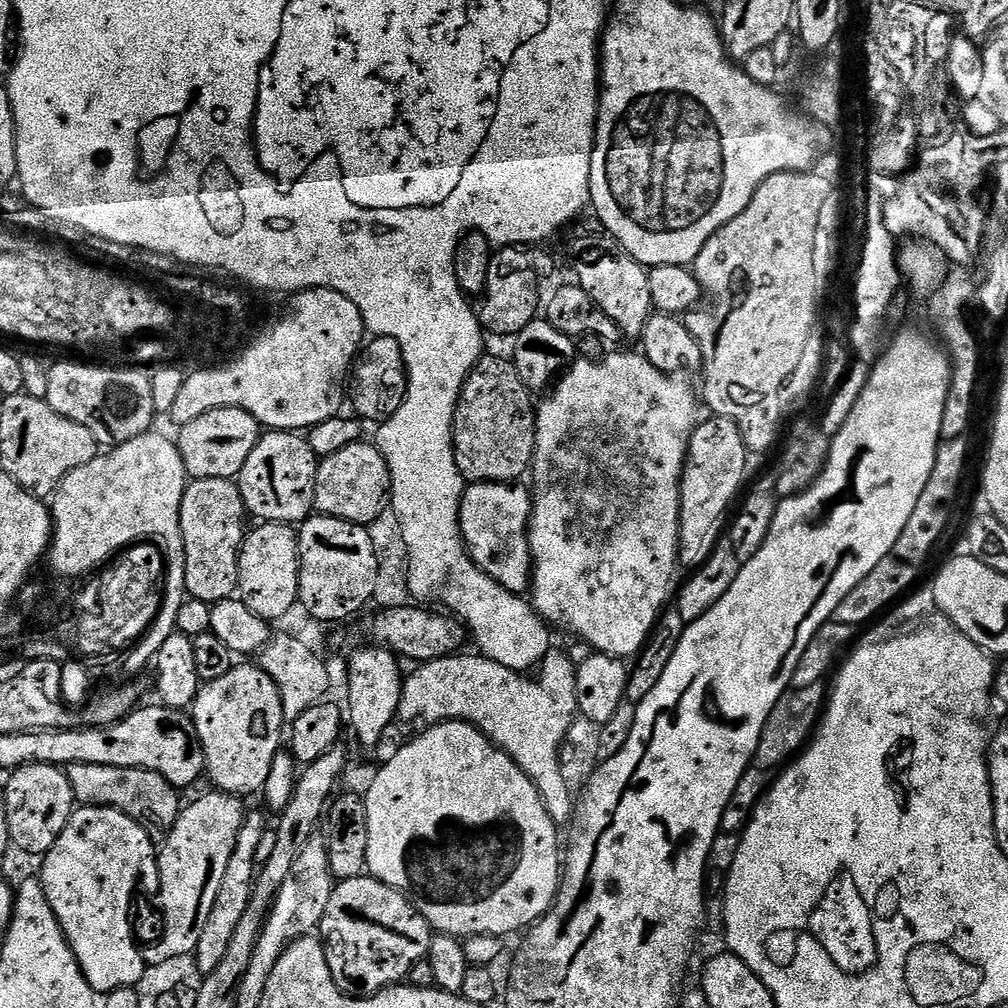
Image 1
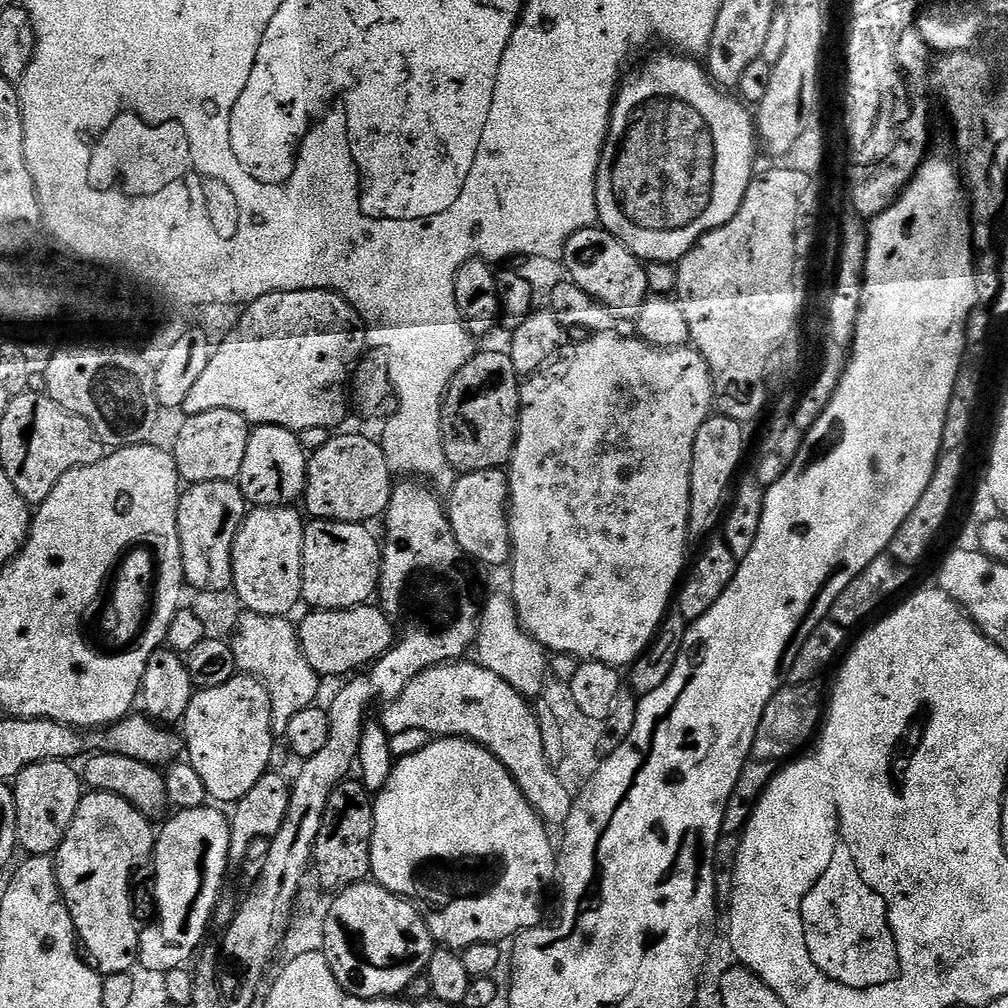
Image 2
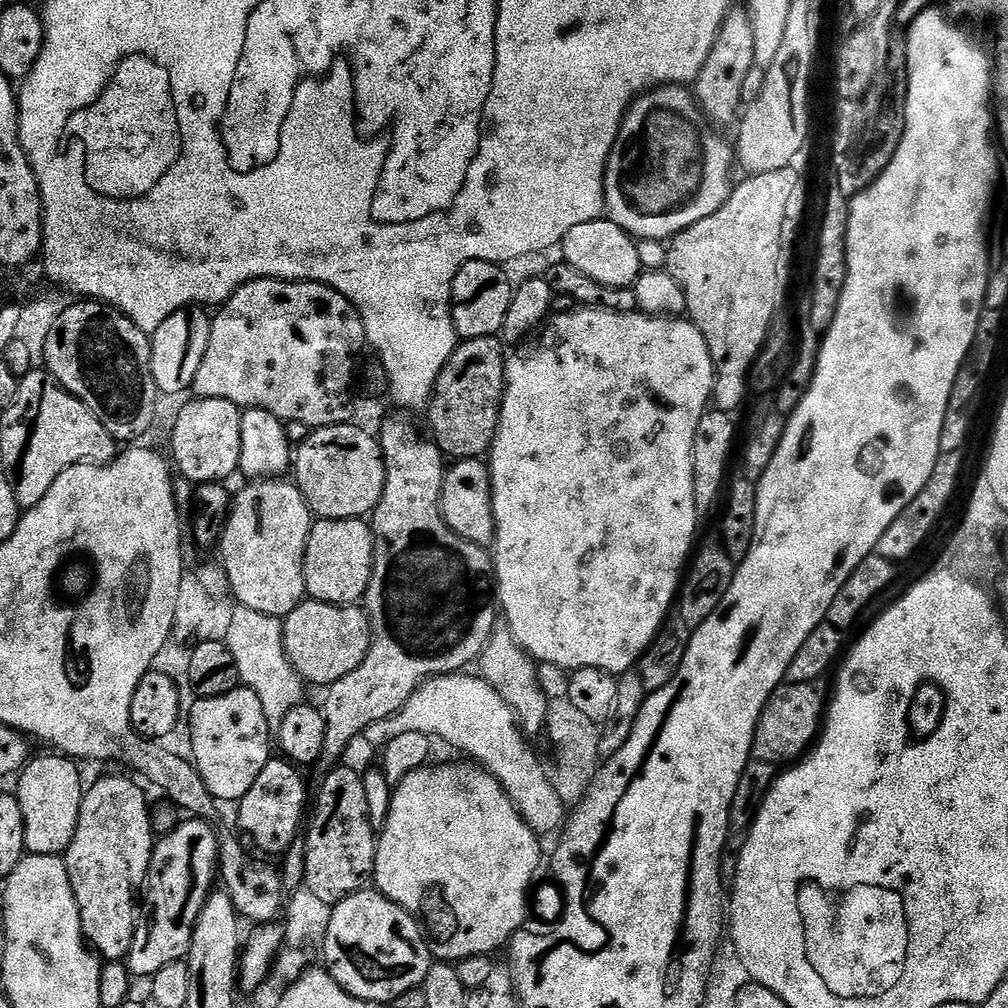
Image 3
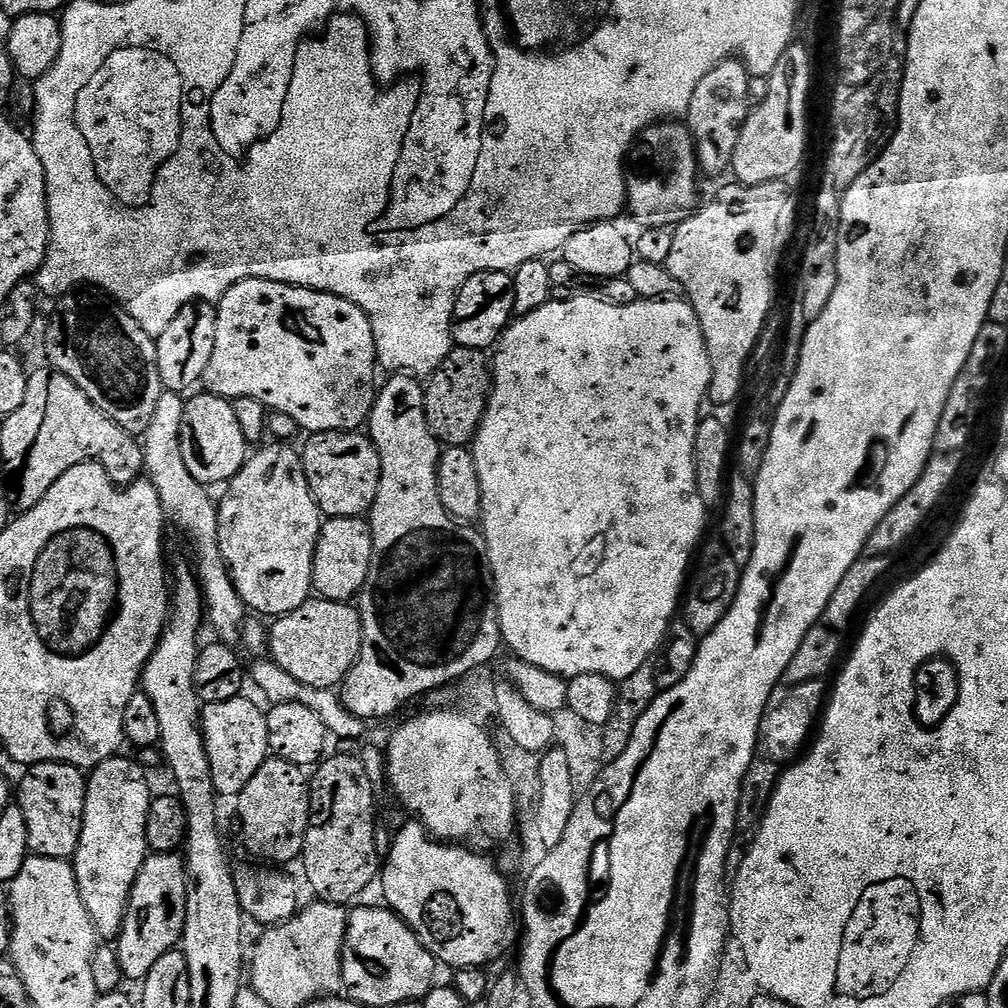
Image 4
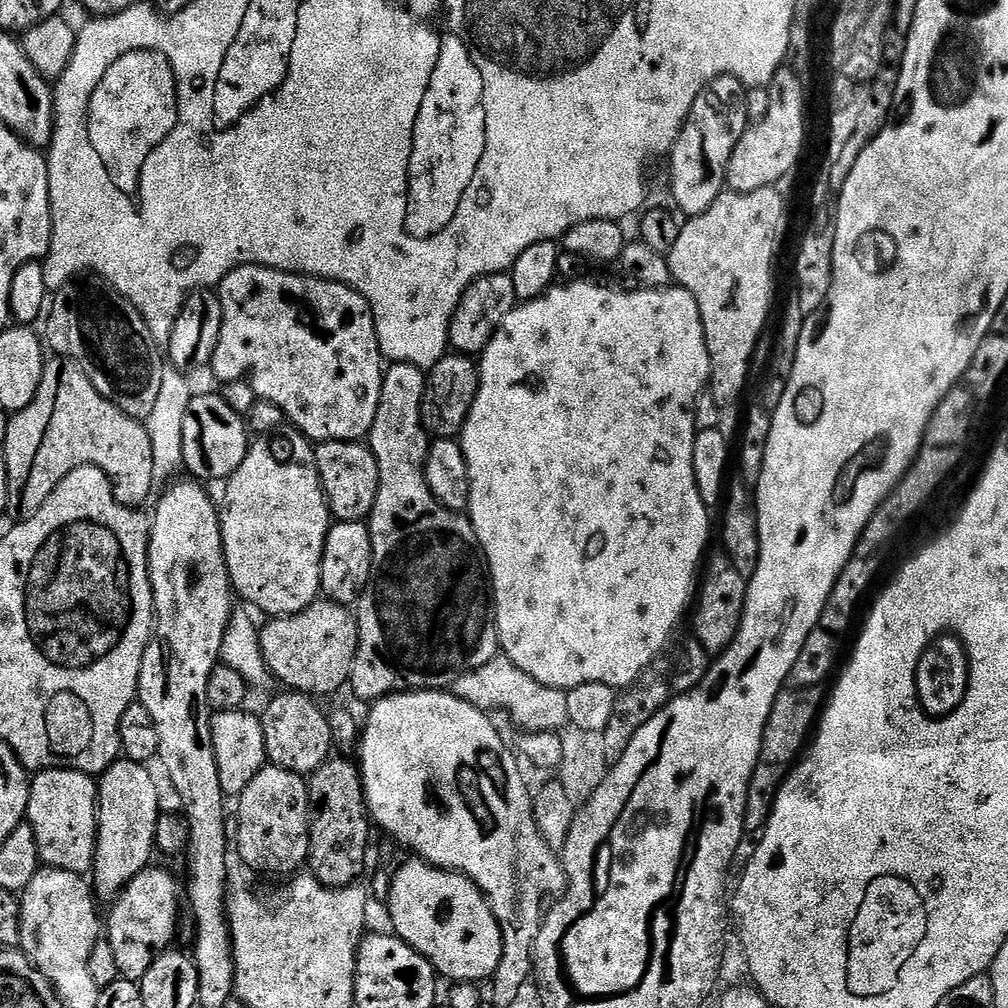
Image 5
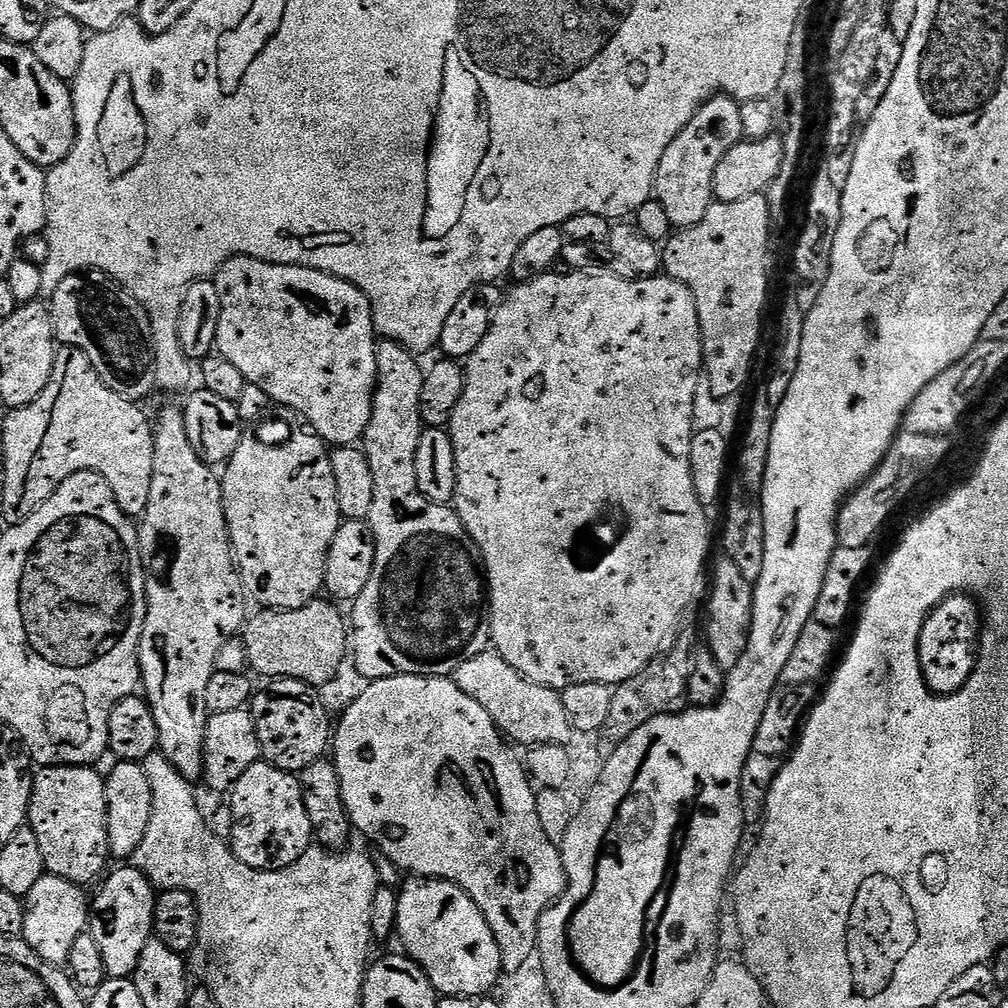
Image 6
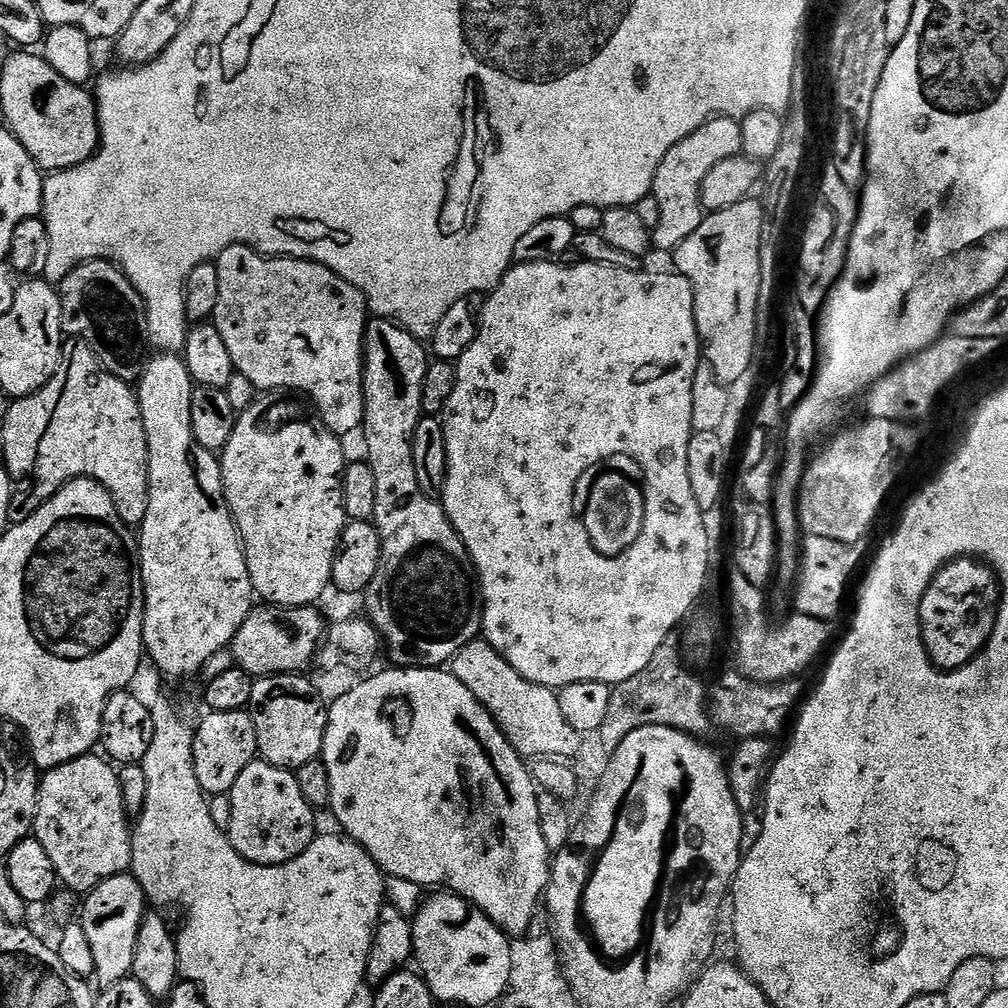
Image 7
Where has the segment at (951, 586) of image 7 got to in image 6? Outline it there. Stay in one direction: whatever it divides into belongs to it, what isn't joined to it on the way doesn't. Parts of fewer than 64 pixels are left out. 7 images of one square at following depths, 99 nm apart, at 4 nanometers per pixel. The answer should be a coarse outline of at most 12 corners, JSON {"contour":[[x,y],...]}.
{"contour":[[953,594],[926,618],[918,662],[935,696],[974,674],[982,609]]}

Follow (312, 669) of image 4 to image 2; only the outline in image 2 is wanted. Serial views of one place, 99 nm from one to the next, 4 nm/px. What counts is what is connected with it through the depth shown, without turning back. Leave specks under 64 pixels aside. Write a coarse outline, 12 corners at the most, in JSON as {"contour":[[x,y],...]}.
{"contour":[[369,602],[312,610],[298,631],[321,678],[367,669],[394,643]]}

